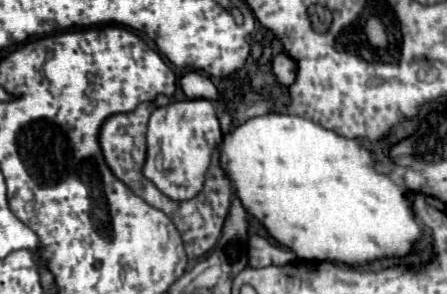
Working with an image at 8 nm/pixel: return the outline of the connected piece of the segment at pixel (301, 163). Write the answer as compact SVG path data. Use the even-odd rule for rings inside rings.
M284 113L252 117L226 133L220 143L220 167L234 185L244 209L266 227L270 237L296 253L298 259L308 261L364 265L380 257L406 255L414 239L420 237L420 227L410 207L410 193L388 175L376 173L370 159L372 155L356 139L346 139L310 119Z

